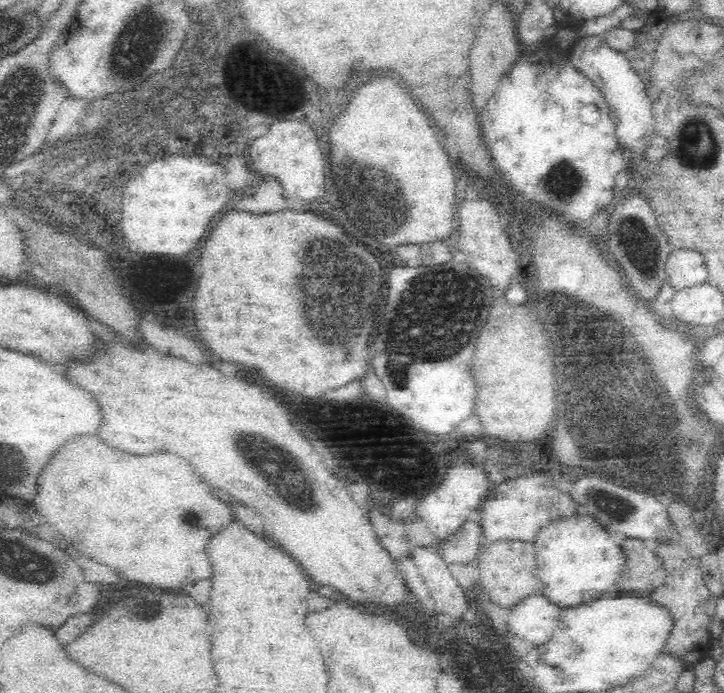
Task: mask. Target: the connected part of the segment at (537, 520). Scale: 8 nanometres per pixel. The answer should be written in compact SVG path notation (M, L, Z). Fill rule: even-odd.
M532 472L520 474L510 478L498 486L494 486L486 500L480 504L480 528L486 540L502 540L502 538L516 538L516 540L534 540L536 530L546 524L554 516L566 516L574 512L574 500L564 494L552 480L550 474Z

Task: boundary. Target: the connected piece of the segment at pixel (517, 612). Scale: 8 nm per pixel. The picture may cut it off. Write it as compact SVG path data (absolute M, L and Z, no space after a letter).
M530 594L510 608L508 630L528 642L544 644L552 636L554 628L558 628L558 618L560 608L556 604L552 604L546 596Z

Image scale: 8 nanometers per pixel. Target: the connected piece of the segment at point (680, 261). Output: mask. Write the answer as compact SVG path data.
M674 250L665 263L666 282L675 291L703 284L708 280L706 257L694 250Z

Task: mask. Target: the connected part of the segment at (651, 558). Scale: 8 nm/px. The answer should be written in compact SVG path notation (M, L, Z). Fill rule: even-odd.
M626 538L622 543L628 562L622 576L615 582L614 590L650 594L662 584L665 564L654 545L636 538Z

